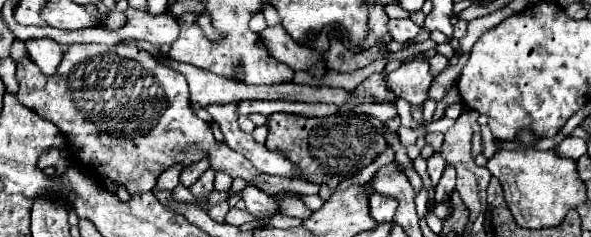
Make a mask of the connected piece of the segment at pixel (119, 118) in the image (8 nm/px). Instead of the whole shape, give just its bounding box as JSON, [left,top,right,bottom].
[17,45,259,195]

